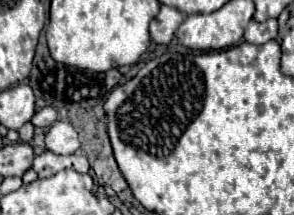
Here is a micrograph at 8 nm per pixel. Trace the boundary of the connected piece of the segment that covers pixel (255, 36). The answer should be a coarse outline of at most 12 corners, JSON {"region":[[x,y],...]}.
{"region":[[252,19],[244,39],[254,45],[276,39],[278,21]]}

